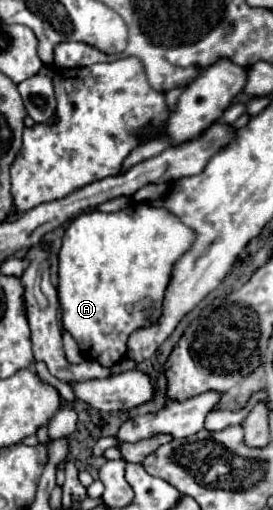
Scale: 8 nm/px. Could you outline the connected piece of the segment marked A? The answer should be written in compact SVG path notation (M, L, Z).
M131 203L127 209L101 213L89 211L79 215L63 237L59 251L59 305L63 313L63 327L73 335L83 355L113 365L127 355L127 339L137 329L157 325L163 313L165 289L171 281L173 265L193 245L193 229L181 223L167 209L151 207L149 203Z

